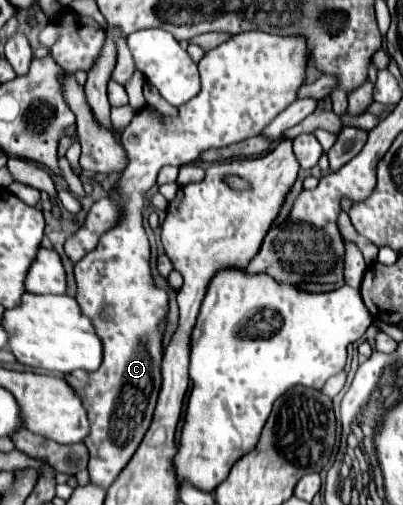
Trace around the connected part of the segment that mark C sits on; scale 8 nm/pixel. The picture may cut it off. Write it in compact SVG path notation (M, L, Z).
M244 31L232 35L220 47L208 51L200 63L200 93L198 97L190 99L186 105L178 109L178 117L154 117L150 109L142 109L136 113L132 123L120 135L120 143L128 155L128 167L124 169L122 177L110 191L110 197L122 205L122 213L118 223L102 233L96 249L86 253L74 265L74 279L76 279L76 301L82 309L82 315L90 317L96 335L102 341L102 365L96 371L78 369L68 373L64 379L82 399L82 405L88 413L90 433L84 437L84 445L90 451L90 481L102 487L110 487L114 477L124 469L130 461L134 451L138 449L144 433L150 427L152 413L156 407L156 399L162 385L162 353L164 353L164 335L158 329L160 321L168 313L168 295L166 291L154 285L152 269L150 269L150 243L142 227L142 207L144 195L156 183L156 175L160 167L174 165L182 167L200 157L202 151L210 147L226 147L248 137L260 135L270 121L282 113L290 103L298 99L298 89L306 83L306 67L308 67L308 39L304 35L270 35L264 31Z

